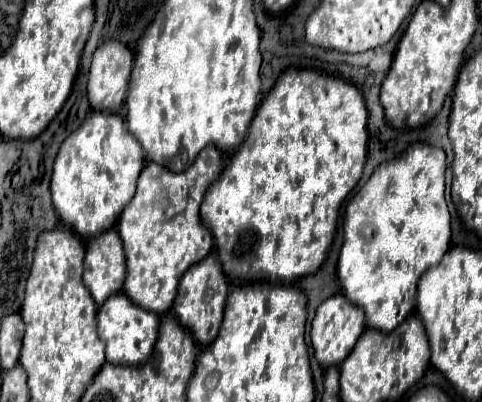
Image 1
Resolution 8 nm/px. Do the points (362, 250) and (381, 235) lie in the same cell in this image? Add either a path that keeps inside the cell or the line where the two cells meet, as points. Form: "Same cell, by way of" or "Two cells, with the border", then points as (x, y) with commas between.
Same cell, by way of (372, 245)

